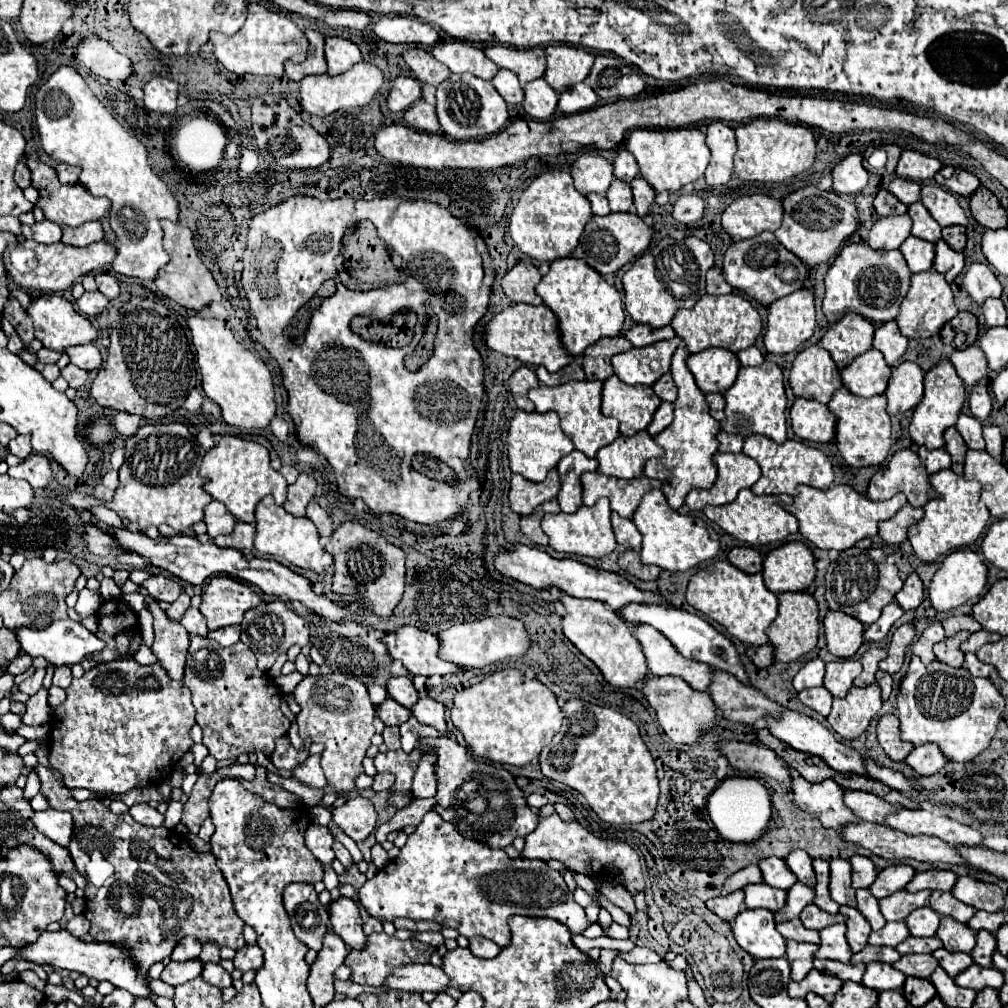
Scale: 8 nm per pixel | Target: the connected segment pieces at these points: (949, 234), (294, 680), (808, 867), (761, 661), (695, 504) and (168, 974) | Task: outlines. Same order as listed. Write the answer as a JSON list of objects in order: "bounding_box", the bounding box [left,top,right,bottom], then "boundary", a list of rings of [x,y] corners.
[{"bounding_box":[942,226,966,252],"boundary":[[[946,226],[946,228],[942,228],[942,238],[950,244],[950,248],[962,252],[966,246],[966,228],[964,226]]]},{"bounding_box":[274,672,304,694],"boundary":[[[292,672],[292,674],[288,674],[288,676],[282,676],[282,674],[276,676],[274,682],[282,688],[284,694],[290,694],[290,692],[294,692],[294,688],[298,686],[298,682],[300,682],[302,678],[304,678],[304,676],[302,676],[300,672]]]},{"bounding_box":[784,850,816,888],"boundary":[[[794,850],[790,852],[786,858],[784,858],[786,866],[796,874],[796,878],[800,882],[804,882],[806,886],[814,888],[816,884],[816,876],[814,876],[814,870],[812,870],[812,858],[804,852],[804,850]]]},{"bounding_box":[746,644,774,668],"boundary":[[[770,644],[764,646],[748,646],[746,648],[748,658],[754,662],[756,668],[768,668],[774,660],[774,648]]]},{"bounding_box":[686,454,760,510],"boundary":[[[714,454],[718,478],[710,490],[692,489],[686,496],[690,510],[722,506],[736,500],[742,488],[750,488],[760,478],[760,466],[744,454]]]},{"bounding_box":[160,958,202,986],"boundary":[[[200,958],[186,960],[186,962],[168,962],[160,974],[160,980],[166,984],[172,984],[172,986],[180,986],[180,984],[200,976],[200,972],[202,972]]]}]

